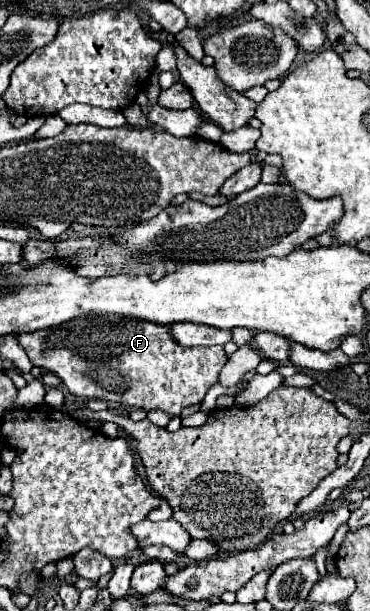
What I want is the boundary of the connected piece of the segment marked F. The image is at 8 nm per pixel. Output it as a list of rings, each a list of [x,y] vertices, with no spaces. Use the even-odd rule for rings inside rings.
[[[112,313],[76,317],[56,327],[48,327],[34,333],[22,333],[18,339],[30,361],[36,367],[56,373],[72,395],[124,403],[144,411],[162,409],[168,415],[180,415],[184,407],[202,403],[208,389],[218,381],[220,369],[228,361],[222,345],[182,347],[174,341],[174,337],[170,337],[170,325],[154,325],[150,321]]]

